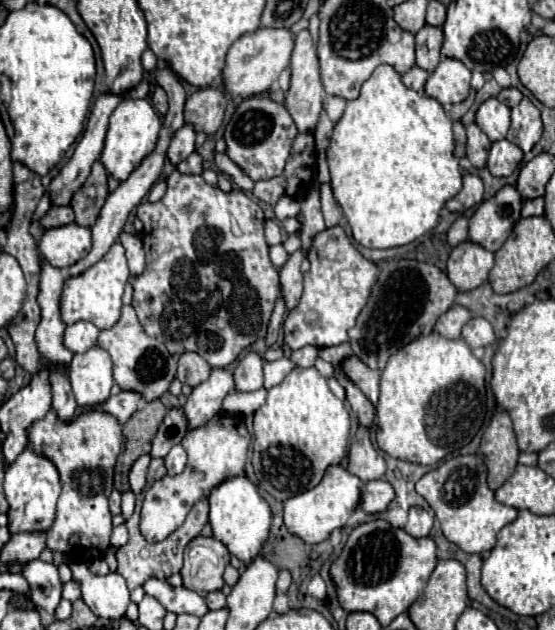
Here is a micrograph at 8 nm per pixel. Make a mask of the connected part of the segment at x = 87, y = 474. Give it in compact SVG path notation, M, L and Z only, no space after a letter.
M53 409L27 429L27 449L47 457L61 475L61 497L57 501L57 517L47 533L47 547L61 551L75 561L91 561L101 557L109 547L111 511L107 499L113 491L113 469L123 445L121 423L103 409L85 409L71 421L61 421Z

